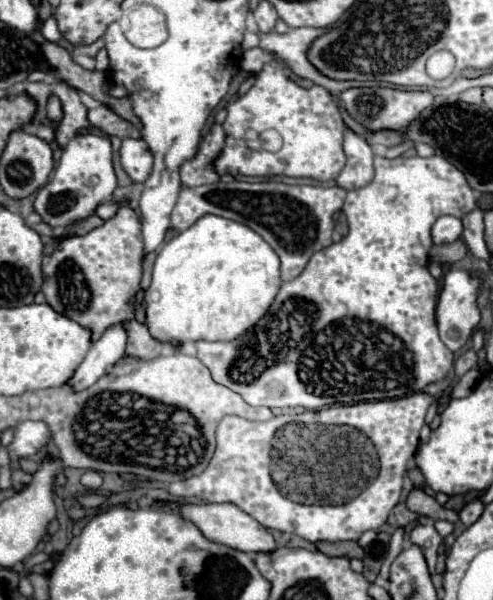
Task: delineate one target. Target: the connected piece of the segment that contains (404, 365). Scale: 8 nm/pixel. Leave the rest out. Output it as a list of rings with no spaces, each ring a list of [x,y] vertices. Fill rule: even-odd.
[[[433,155],[429,159],[423,157],[375,157],[375,177],[369,185],[347,191],[347,199],[343,205],[343,213],[347,215],[347,225],[349,233],[341,237],[337,243],[331,243],[329,247],[313,253],[309,259],[305,271],[293,279],[281,285],[273,307],[269,313],[253,325],[249,331],[243,333],[243,359],[241,359],[241,339],[235,341],[197,341],[197,359],[211,371],[211,377],[215,383],[239,393],[249,405],[253,407],[269,407],[269,409],[283,409],[283,407],[305,407],[309,411],[321,411],[331,405],[347,405],[347,403],[361,403],[361,401],[381,401],[381,399],[397,399],[405,395],[413,395],[423,391],[429,383],[437,383],[445,379],[449,369],[453,367],[455,355],[445,347],[445,343],[439,339],[437,333],[437,323],[435,323],[435,307],[437,307],[437,295],[439,295],[439,285],[437,279],[429,273],[429,249],[433,245],[431,241],[431,227],[433,223],[443,217],[443,215],[453,215],[453,217],[463,217],[475,209],[475,195],[471,187],[465,181],[465,175],[453,167],[447,159]]]

